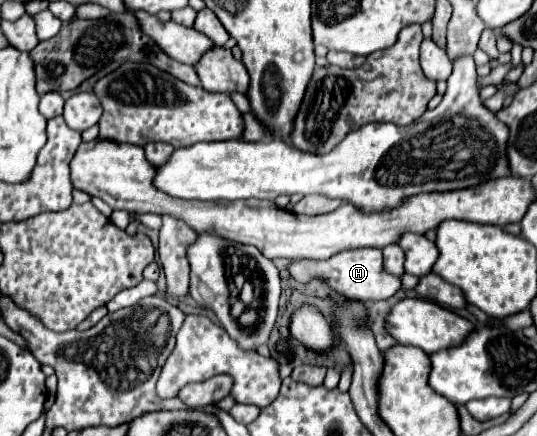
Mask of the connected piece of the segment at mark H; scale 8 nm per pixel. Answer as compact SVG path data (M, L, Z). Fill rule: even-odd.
M354 249L354 251L344 251L336 253L334 257L326 261L310 261L310 259L300 259L290 265L292 277L296 277L300 283L306 283L308 279L322 277L326 285L344 295L346 299L358 299L358 301L378 301L378 299L390 299L400 287L402 281L400 277L388 273L384 269L384 259L380 249Z

